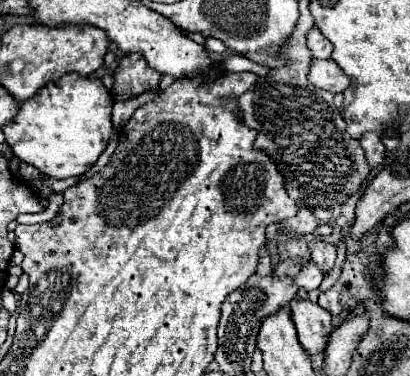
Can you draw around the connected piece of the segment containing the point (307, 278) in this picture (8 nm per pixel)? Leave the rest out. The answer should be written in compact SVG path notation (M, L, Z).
M310 262L310 264L296 276L296 284L298 284L300 288L306 288L308 292L310 292L310 290L316 290L322 280L324 280L324 272L322 272L314 262Z

